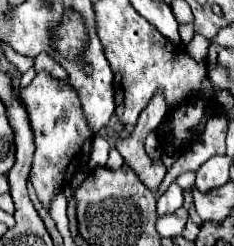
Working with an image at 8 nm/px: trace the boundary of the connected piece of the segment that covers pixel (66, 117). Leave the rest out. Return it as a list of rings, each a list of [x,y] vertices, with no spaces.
[[[42,71],[18,95],[28,111],[28,119],[30,119],[30,127],[36,143],[30,181],[36,189],[40,203],[48,209],[54,189],[64,187],[68,179],[72,179],[72,175],[78,171],[78,167],[88,161],[94,133],[88,129],[84,121],[82,105],[78,101],[76,91],[66,81],[58,81]]]

